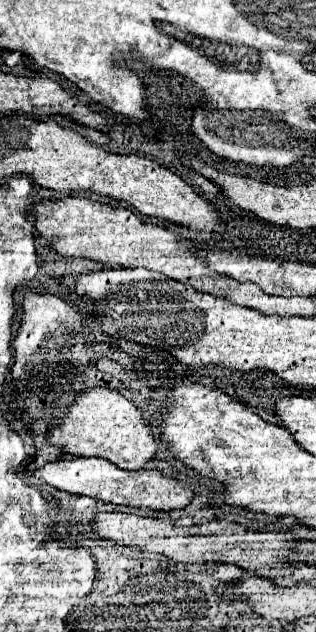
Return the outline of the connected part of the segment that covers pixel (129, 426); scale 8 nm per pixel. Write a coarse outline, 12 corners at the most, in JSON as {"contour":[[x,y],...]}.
{"contour":[[120,392],[76,396],[48,440],[142,470],[158,452],[144,410]]}

